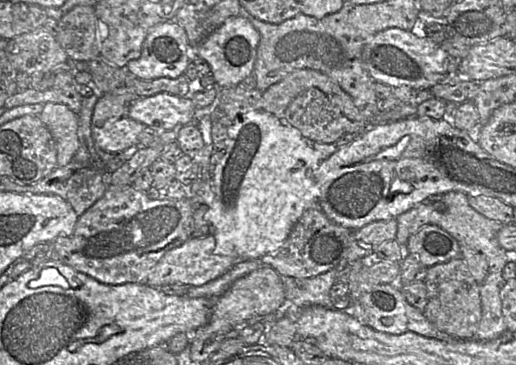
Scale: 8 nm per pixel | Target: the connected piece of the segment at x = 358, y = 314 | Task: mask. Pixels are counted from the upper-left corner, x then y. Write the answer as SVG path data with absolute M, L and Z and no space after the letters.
M398 279L390 284L378 284L350 304L344 311L357 319L361 324L372 329L388 334L399 335L405 332L415 332L421 336L435 338L442 341L450 341L453 338L449 334L436 328L423 312L410 305L402 295L402 284Z

